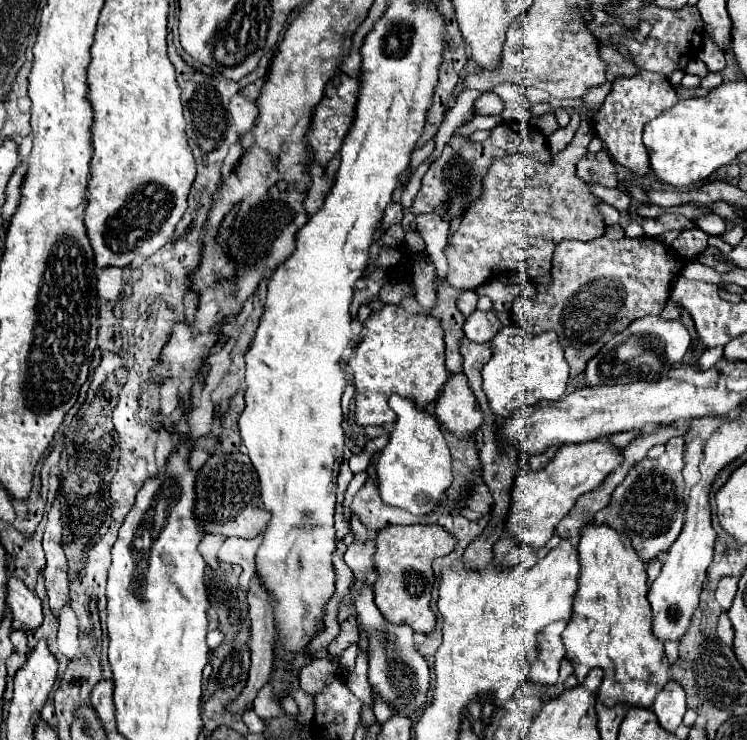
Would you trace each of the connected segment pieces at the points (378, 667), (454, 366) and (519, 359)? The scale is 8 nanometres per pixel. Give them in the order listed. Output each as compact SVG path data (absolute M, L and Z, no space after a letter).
M365 581L359 589L355 609L357 609L357 619L363 625L367 641L369 641L367 681L369 681L371 689L375 693L379 693L387 705L393 705L393 713L411 717L415 711L425 707L427 693L429 693L429 679L431 679L427 661L415 649L413 629L409 625L393 625L393 623L385 621L385 617L373 603L373 589L371 589L369 581Z
M437 279L437 305L433 307L431 315L441 321L445 341L445 364L447 371L461 373L463 357L459 353L461 337L463 337L463 323L465 317L459 313L456 307L457 297L463 292L461 289L451 289L447 281Z
M517 325L501 327L491 341L493 357L483 367L483 391L495 415L511 417L515 411L539 401L559 401L567 389L569 365L555 331L539 335L523 333Z

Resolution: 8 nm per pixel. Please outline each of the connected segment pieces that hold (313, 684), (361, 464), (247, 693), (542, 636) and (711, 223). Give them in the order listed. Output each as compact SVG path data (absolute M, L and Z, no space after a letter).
M328 655L323 659L313 659L309 665L305 665L299 673L299 683L301 683L301 689L315 697L315 693L319 691L321 685L327 683L329 675L336 671L339 667L339 657Z
M363 451L359 455L351 455L351 459L349 459L349 467L353 473L367 469L367 465L369 465L369 451Z
M253 575L251 585L249 585L249 593L247 593L247 601L249 601L249 617L251 617L251 641L249 641L249 649L251 649L251 671L249 671L249 681L247 687L243 689L243 693L239 695L239 699L229 705L229 711L239 713L245 711L249 703L253 703L257 691L267 683L267 677L271 675L271 667L273 667L273 637L275 637L275 621L273 621L273 609L269 603L267 593L263 593L263 587L259 585L259 577Z
M565 621L551 623L537 635L537 659L531 665L530 679L539 685L557 683L559 665L565 659L565 649L561 643L561 633L565 625Z
M707 213L707 215L703 215L699 219L691 219L691 221L697 225L697 229L705 231L707 235L723 235L725 233L725 221L715 213Z

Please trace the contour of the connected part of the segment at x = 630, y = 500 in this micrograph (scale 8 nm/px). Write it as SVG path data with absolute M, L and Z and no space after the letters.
M673 437L665 443L665 453L659 459L643 459L635 463L621 485L611 495L611 501L605 509L595 513L595 525L607 525L617 533L625 533L631 539L633 549L637 551L643 563L657 559L671 547L671 541L679 535L683 525L685 511L685 481L683 481L683 453L685 439Z

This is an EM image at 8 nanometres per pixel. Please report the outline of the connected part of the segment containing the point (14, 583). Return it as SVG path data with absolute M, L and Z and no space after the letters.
M17 577L9 579L9 607L13 611L13 629L37 629L43 623L41 599Z

